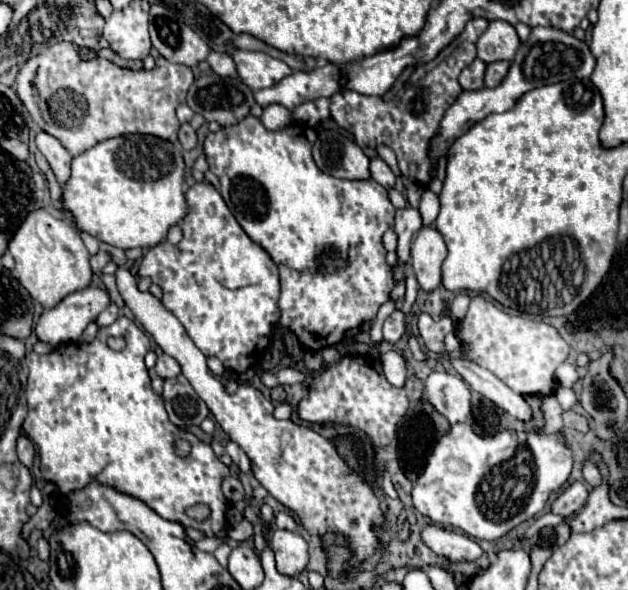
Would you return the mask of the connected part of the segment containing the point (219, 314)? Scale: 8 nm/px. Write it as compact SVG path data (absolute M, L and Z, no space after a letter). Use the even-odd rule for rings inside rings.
M195 183L187 189L185 197L189 211L181 223L183 239L177 245L161 241L149 249L141 261L139 275L151 277L151 281L163 289L163 305L183 323L187 335L205 355L215 355L227 371L243 373L263 359L263 353L273 339L273 329L281 317L277 305L279 271L269 253L241 229L213 185Z

